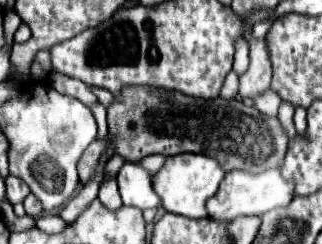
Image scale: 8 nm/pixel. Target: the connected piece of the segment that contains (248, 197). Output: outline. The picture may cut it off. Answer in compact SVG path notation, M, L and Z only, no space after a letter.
M282 166L264 170L264 172L248 172L248 170L232 170L220 182L220 188L214 200L208 200L210 218L232 220L236 216L262 216L272 208L286 206L294 198L294 180L286 180L282 176Z

